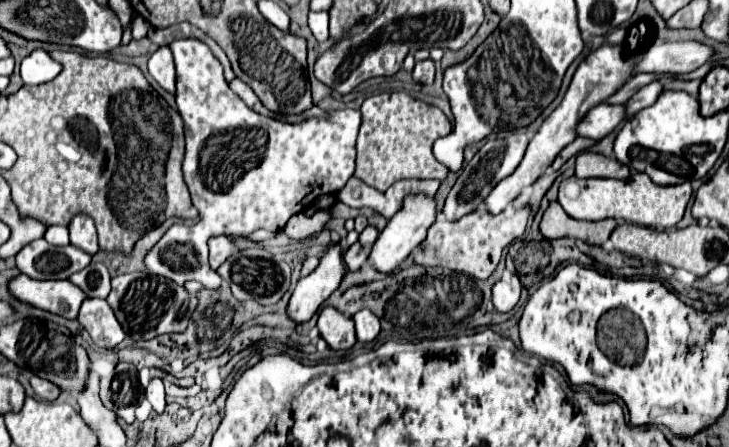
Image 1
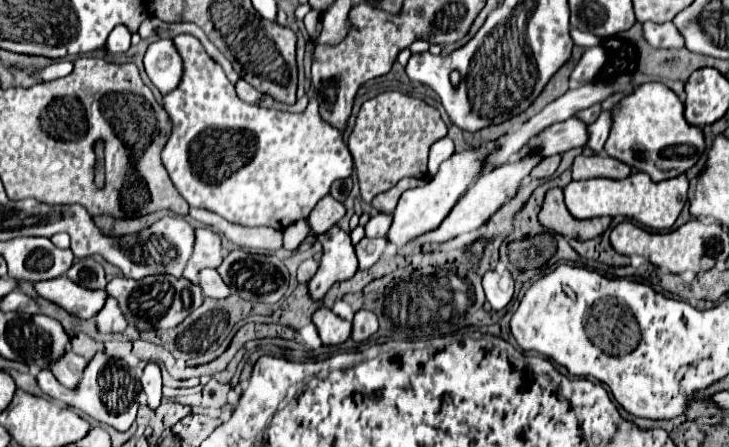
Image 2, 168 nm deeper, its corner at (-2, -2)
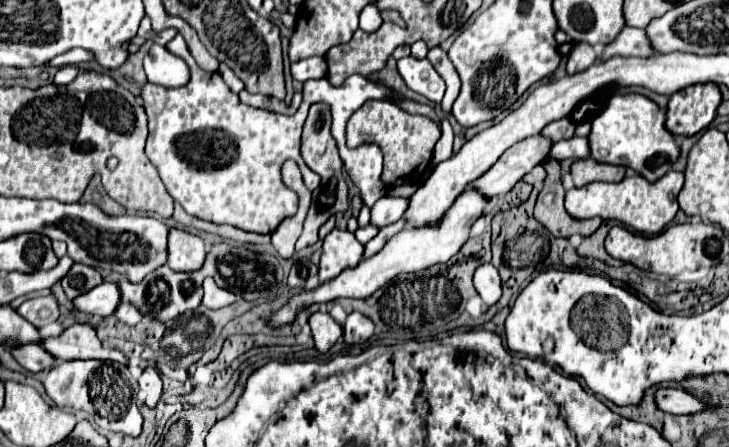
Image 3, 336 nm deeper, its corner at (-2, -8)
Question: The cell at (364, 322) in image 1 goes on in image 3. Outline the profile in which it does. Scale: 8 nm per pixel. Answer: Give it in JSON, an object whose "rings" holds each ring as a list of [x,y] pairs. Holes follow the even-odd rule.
{"rings":[[[354,311],[346,317],[346,323],[344,323],[342,329],[344,329],[344,341],[350,343],[350,345],[364,343],[374,335],[372,321],[366,315],[358,313],[358,311]]]}

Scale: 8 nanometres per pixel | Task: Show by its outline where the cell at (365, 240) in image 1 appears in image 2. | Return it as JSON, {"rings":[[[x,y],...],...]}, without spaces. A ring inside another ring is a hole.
{"rings":[[[378,213],[374,215],[368,223],[366,223],[366,237],[386,237],[388,229],[390,229],[390,223],[392,223],[392,215],[384,215],[384,213]]]}

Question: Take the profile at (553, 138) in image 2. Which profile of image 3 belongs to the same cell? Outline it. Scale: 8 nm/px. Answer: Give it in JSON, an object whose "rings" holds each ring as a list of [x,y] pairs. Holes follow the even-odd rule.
{"rings":[[[528,137],[514,147],[510,147],[478,181],[472,181],[468,189],[476,189],[486,199],[492,199],[500,193],[510,191],[532,167],[548,159],[552,143],[544,137]]]}

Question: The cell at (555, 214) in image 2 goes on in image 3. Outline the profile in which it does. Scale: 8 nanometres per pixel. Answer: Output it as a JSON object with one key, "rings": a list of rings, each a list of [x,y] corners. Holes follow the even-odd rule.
{"rings":[[[556,159],[544,161],[546,169],[546,179],[544,187],[536,199],[534,205],[534,217],[554,235],[554,237],[570,237],[574,233],[588,237],[592,235],[602,219],[592,217],[592,219],[574,219],[566,213],[564,209],[564,187],[560,183],[560,163]]]}

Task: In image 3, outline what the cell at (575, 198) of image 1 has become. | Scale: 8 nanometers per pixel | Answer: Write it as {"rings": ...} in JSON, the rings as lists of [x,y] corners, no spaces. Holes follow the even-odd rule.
{"rings":[[[670,171],[654,183],[646,181],[642,175],[624,177],[620,183],[588,183],[584,187],[572,187],[566,191],[566,211],[576,219],[614,219],[624,225],[630,225],[640,233],[658,235],[678,213],[676,195],[682,185],[684,173],[680,171]]]}

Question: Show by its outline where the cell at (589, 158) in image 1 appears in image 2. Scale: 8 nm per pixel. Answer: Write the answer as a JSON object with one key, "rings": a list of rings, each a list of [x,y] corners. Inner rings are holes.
{"rings":[[[578,155],[572,165],[572,177],[578,179],[594,179],[594,177],[608,177],[608,179],[624,179],[630,175],[630,167],[614,157],[608,155]]]}

